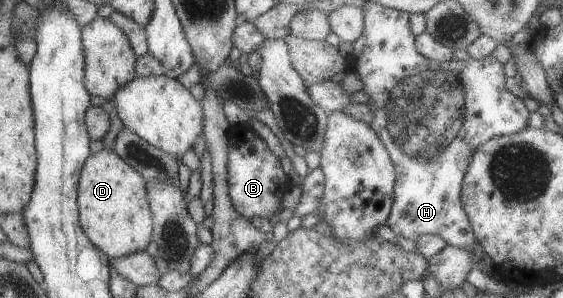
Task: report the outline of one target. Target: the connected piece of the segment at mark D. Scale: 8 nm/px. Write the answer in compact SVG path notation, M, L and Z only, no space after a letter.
M103 149L85 160L78 191L79 221L95 247L109 259L146 251L154 230L154 217L147 201L146 179L127 165L115 150Z

